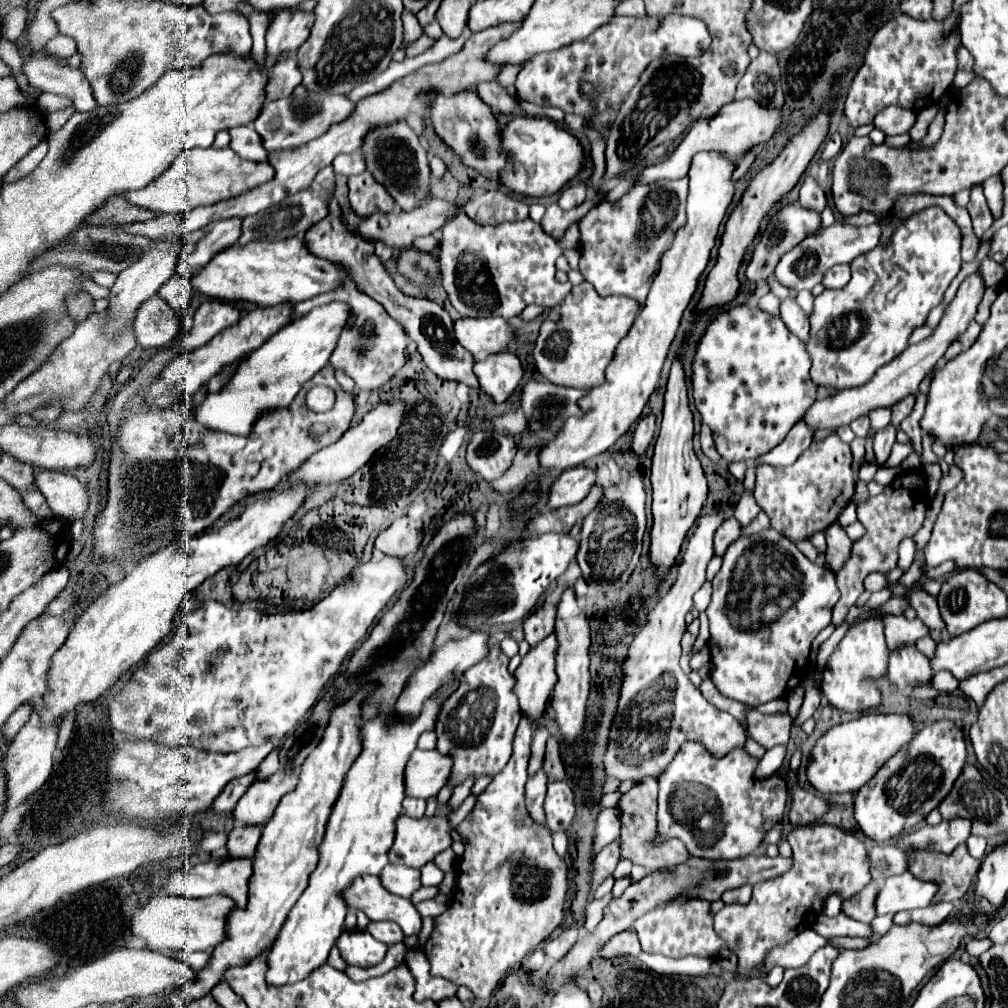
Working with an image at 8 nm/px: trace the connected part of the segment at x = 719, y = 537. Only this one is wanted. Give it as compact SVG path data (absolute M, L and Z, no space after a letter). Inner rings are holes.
M734 517L726 519L726 521L718 527L716 537L714 537L716 555L724 555L726 549L728 549L728 545L730 545L732 541L736 541L738 537L740 537L740 523L738 523L738 519L734 519Z

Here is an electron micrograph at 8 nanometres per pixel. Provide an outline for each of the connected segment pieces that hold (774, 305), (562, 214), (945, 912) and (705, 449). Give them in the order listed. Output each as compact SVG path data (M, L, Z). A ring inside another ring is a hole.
M772 293L764 295L764 297L760 299L760 303L758 303L758 307L760 307L762 311L766 311L766 313L770 313L770 315L774 315L774 317L778 317L778 305L780 305L780 299L778 299L776 295L772 295Z
M584 201L578 209L572 209L572 211L562 211L556 203L552 203L552 205L546 209L540 225L542 225L544 233L548 233L550 237L556 237L556 239L558 239L558 237L562 237L562 233L568 229L568 225L570 225L572 221L582 219L590 209L592 209L592 203L590 203L590 201Z
M945 902L928 905L924 909L914 909L914 911L902 911L894 915L896 925L910 925L910 923L922 923L922 925L940 925L950 913L954 913L956 907L954 903Z
M702 423L702 429L700 429L700 443L702 443L702 453L712 459L712 461L720 461L720 455L718 451L714 449L714 441L712 441L712 433L708 429L708 425Z

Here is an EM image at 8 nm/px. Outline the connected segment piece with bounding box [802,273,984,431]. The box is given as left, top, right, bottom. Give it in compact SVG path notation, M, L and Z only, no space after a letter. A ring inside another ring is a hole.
M978 273L966 277L962 281L962 285L958 287L956 297L952 299L952 303L946 307L944 317L940 321L940 325L934 329L934 333L930 337L926 337L924 341L910 345L904 353L900 353L900 357L892 359L888 365L880 367L876 371L876 375L872 377L872 381L868 381L868 385L856 387L856 389L844 389L836 395L818 395L818 399L814 401L814 405L808 409L808 413L802 417L804 421L808 421L810 429L832 429L836 431L842 425L850 425L854 419L868 415L872 409L878 407L890 407L896 401L900 401L902 397L916 393L920 381L926 377L926 373L942 359L942 355L946 353L946 349L952 345L952 341L956 341L964 329L968 329L968 323L974 319L976 315L976 307L982 301L984 295L984 283L980 279Z

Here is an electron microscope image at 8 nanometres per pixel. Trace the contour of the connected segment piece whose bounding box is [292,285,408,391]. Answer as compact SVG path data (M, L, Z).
M346 285L336 291L316 295L304 303L298 303L298 305L294 305L292 317L302 317L310 309L332 303L332 301L342 301L350 307L348 327L344 327L344 331L340 333L336 349L330 357L332 367L342 369L348 377L352 377L356 383L356 389L360 389L360 391L362 389L380 389L384 383L388 383L394 377L394 373L406 361L406 343L408 343L406 331L402 329L402 325L398 321L394 321L386 313L386 309L378 301L372 301L372 297L368 297L362 289L356 289L356 285Z

